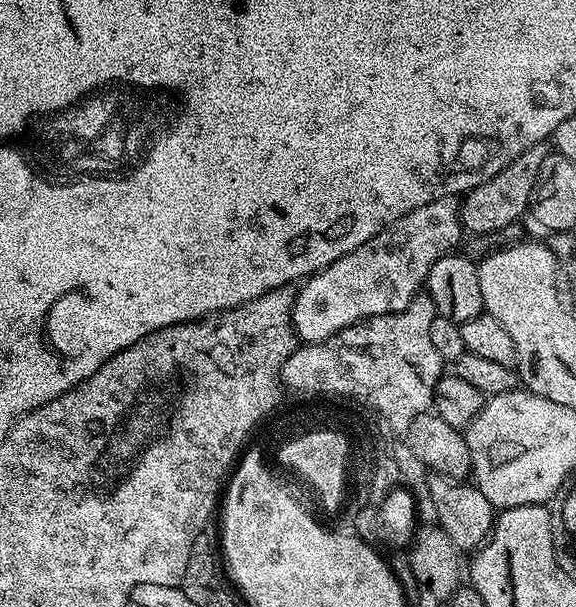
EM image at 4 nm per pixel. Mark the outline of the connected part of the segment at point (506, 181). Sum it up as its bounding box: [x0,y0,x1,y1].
[460,143,552,235]

